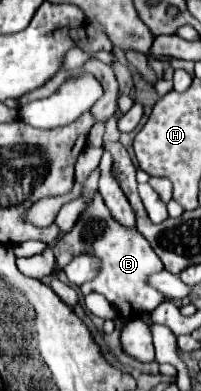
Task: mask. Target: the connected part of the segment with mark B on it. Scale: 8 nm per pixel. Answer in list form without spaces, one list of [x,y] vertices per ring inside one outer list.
[[[98,193],[92,197],[88,211],[84,211],[84,215],[78,219],[78,223],[70,233],[66,233],[54,247],[48,247],[40,255],[18,257],[16,265],[24,275],[42,279],[42,275],[50,275],[52,271],[64,269],[68,261],[80,253],[90,253],[102,259],[102,271],[96,275],[96,279],[80,286],[83,295],[86,296],[92,291],[102,293],[112,305],[116,305],[118,313],[126,319],[136,319],[142,311],[154,311],[164,301],[164,295],[146,283],[150,273],[164,269],[162,261],[158,261],[158,255],[154,253],[150,243],[136,229],[134,231],[124,229],[112,219],[110,211],[106,209]]]

